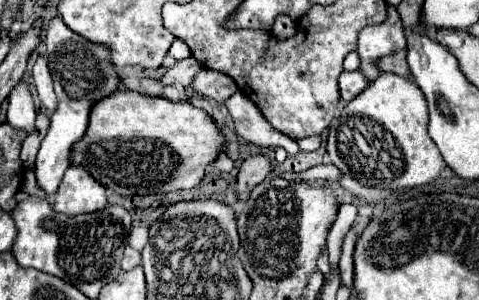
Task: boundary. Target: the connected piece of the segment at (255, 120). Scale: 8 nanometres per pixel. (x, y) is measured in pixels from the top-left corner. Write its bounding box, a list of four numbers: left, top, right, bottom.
[225,91,299,155]

